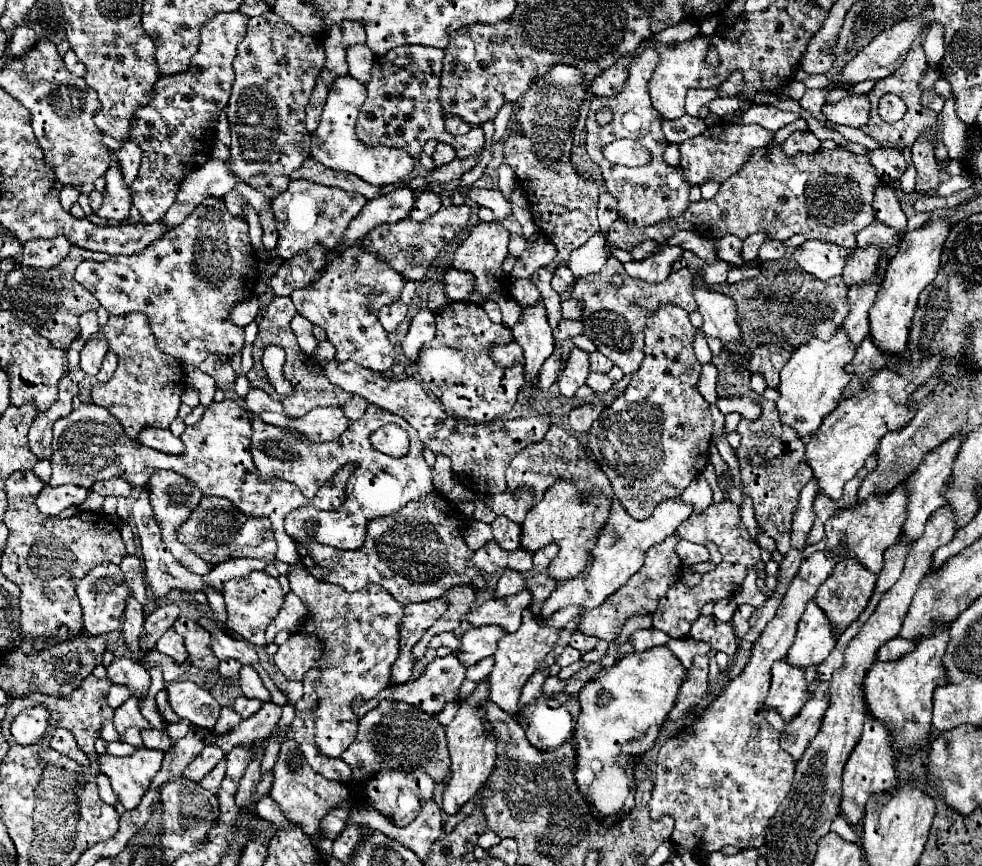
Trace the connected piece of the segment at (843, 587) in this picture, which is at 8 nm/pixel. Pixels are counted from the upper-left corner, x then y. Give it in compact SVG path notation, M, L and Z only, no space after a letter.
M844 558L836 564L830 578L818 588L818 594L816 594L816 600L826 610L826 616L832 620L832 626L836 628L836 632L844 632L842 628L844 626L848 628L848 624L856 620L856 616L860 616L860 612L866 608L872 596L874 584L876 584L876 574L872 574L860 560Z

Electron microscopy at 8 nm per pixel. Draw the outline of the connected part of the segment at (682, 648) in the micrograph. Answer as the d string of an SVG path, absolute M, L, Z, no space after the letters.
M676 638L676 640L670 640L666 646L678 656L678 660L684 664L686 670L690 670L694 656L708 654L708 650L710 650L710 646L706 642L698 642L692 638Z

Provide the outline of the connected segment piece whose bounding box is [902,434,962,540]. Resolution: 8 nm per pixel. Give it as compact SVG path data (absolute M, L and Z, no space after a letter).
M960 434L948 438L944 444L940 444L932 452L928 452L928 456L924 456L924 460L920 462L920 466L916 468L916 476L912 476L912 480L908 480L910 508L908 508L908 518L904 522L904 528L902 528L902 534L906 534L908 540L918 540L922 536L922 532L924 532L924 524L926 524L928 516L934 510L938 510L940 506L946 504L942 492L950 484L952 466L954 466L954 460L956 460L958 452L960 452L960 446L962 446L962 436Z

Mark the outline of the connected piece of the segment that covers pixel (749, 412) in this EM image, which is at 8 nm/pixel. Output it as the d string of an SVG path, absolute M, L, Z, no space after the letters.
M728 396L728 398L720 398L718 400L718 408L722 414L738 412L744 418L758 418L760 416L760 406L758 406L756 398L752 398L752 396Z

